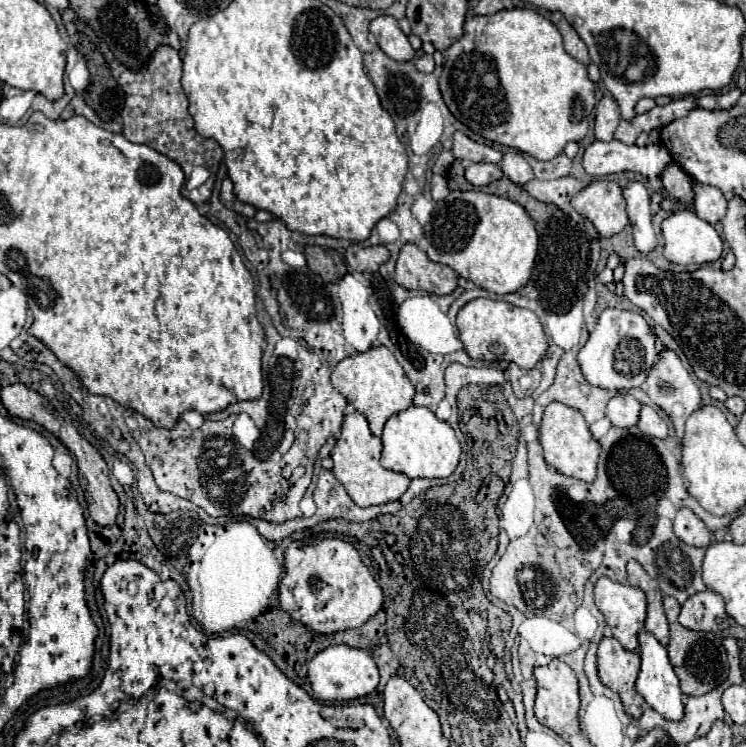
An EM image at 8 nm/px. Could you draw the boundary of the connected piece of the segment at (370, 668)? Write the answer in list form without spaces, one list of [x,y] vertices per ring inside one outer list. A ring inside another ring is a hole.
[[[331,645],[319,651],[309,663],[309,681],[313,697],[321,701],[351,701],[373,693],[379,685],[379,671],[373,657],[365,649],[353,649],[347,645]]]

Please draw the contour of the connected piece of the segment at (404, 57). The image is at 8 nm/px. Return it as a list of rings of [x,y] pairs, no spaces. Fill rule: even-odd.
[[[379,15],[377,19],[371,21],[369,31],[373,33],[373,37],[377,39],[379,49],[387,57],[391,57],[395,61],[409,61],[409,59],[413,59],[415,51],[409,45],[405,33],[399,29],[395,17],[391,17],[391,15]]]

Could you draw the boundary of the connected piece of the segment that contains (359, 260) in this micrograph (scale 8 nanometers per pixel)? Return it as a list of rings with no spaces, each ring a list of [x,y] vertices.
[[[357,243],[349,245],[345,251],[345,261],[349,269],[353,271],[377,271],[381,263],[389,259],[389,251],[385,245],[375,245],[375,247],[361,247]]]

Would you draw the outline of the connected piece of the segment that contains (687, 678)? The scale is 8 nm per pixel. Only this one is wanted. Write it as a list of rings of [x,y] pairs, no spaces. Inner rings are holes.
[[[665,597],[663,607],[665,607],[667,621],[669,621],[669,631],[671,631],[667,651],[669,651],[671,665],[681,681],[681,691],[685,695],[705,695],[711,689],[719,687],[727,679],[727,671],[729,671],[727,653],[725,653],[721,639],[715,633],[701,633],[701,631],[691,631],[691,629],[681,627],[677,621],[677,617],[679,617],[679,601],[677,599]]]

